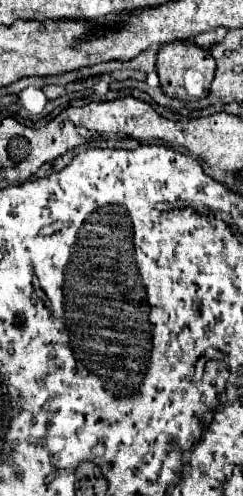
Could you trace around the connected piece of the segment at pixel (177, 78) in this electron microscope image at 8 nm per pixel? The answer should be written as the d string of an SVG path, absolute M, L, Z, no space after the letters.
M172 41L160 47L156 71L160 77L160 87L168 97L192 101L192 99L202 99L208 95L210 83L214 79L216 63L214 63L214 57L210 57L208 49L198 47L192 41Z

